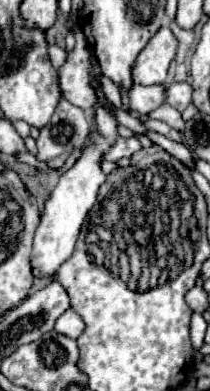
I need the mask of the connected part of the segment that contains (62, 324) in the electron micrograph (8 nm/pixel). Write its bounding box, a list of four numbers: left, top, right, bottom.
[54,309,84,339]

